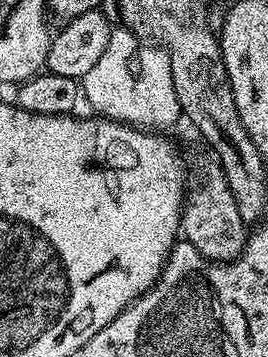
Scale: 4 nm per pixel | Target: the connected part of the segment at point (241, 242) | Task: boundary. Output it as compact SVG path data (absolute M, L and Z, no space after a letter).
M205 154L195 157L194 167L192 163L192 182L182 204L180 235L210 262L231 263L244 249L248 224L240 217L240 209L236 209L236 197L232 197L232 189L228 189L224 169L213 154Z

